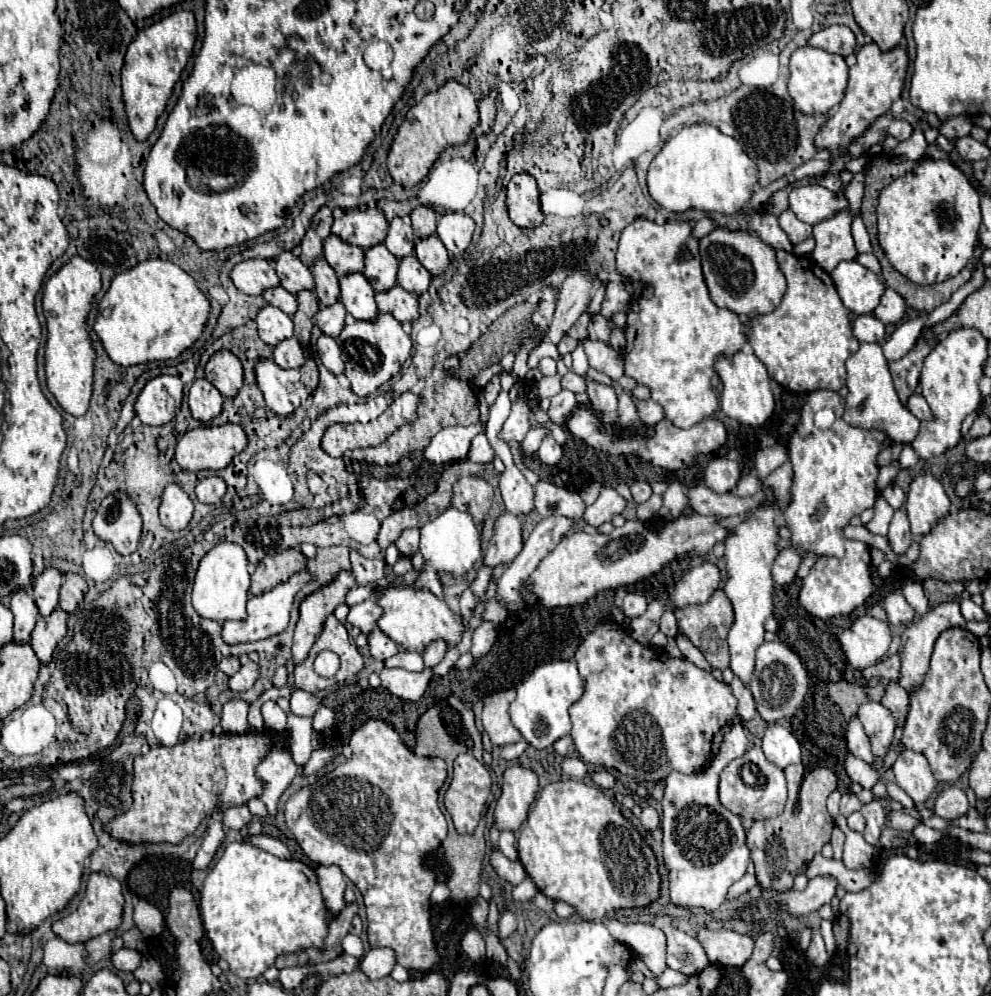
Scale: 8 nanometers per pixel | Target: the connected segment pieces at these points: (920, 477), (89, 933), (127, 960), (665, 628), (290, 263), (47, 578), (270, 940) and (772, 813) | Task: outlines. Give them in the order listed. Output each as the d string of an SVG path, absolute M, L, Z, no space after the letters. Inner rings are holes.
M922 471L912 477L906 511L912 533L918 537L928 533L934 527L936 519L950 511L950 499L942 483L930 471Z
M90 873L86 893L84 893L80 905L70 915L58 919L52 925L52 931L66 943L84 943L96 935L116 929L122 921L122 907L124 907L124 897L122 897L120 881L110 875L104 875L104 873Z
M122 947L110 955L110 961L118 971L136 971L140 967L140 959L142 957L138 951L126 949L126 947Z
M666 611L660 619L660 631L666 635L666 637L676 637L678 633L678 627L676 627L676 617L672 611Z
M282 251L274 259L274 269L280 277L280 285L294 295L302 289L312 289L314 287L312 271L298 257L294 257L290 251Z
M46 567L34 581L34 601L40 615L50 615L58 605L58 591L62 583L62 573L56 567Z
M232 841L226 845L222 857L208 871L200 891L200 917L204 931L216 953L228 961L230 971L242 979L258 979L270 965L274 965L280 953L292 953L308 945L322 947L322 939L328 933L324 915L326 905L316 873L308 865L294 859L278 859L244 841Z
M752 745L742 757L734 759L722 773L720 773L720 803L730 809L732 813L740 815L742 819L752 819L752 821L764 821L764 819L774 819L784 811L786 805L786 779L784 779L784 771L774 767L762 753L762 749L758 745ZM750 761L756 763L762 771L762 775L766 777L766 783L760 787L750 787L742 781L740 777L740 767Z

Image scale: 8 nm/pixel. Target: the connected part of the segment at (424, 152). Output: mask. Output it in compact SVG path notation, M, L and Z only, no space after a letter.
M450 79L436 91L426 93L414 107L410 107L410 111L406 113L402 125L394 135L388 155L390 175L394 177L394 181L406 187L418 185L428 175L428 169L444 151L444 147L464 143L472 133L472 129L476 127L476 123L478 123L476 97L466 85Z

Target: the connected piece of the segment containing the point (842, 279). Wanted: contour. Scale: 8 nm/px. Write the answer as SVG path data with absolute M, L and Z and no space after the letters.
M856 259L838 263L830 277L836 285L842 303L856 315L872 313L884 293L884 287L878 277L864 265L860 265Z

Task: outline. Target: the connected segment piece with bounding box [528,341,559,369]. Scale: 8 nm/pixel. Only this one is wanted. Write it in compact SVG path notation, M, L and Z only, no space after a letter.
M541 341L539 346L532 350L531 355L528 358L528 367L530 369L537 367L539 361L545 356L549 356L556 361L559 360L557 347L549 341Z

